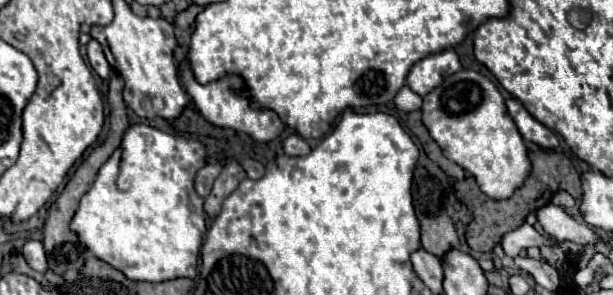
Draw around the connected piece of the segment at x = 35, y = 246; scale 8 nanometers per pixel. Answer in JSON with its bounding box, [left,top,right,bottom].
[23,240,47,272]

